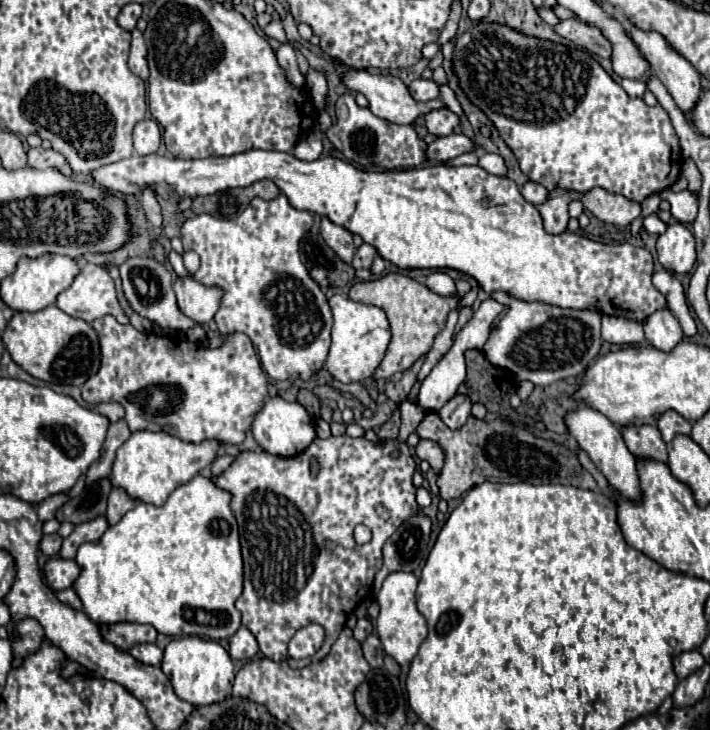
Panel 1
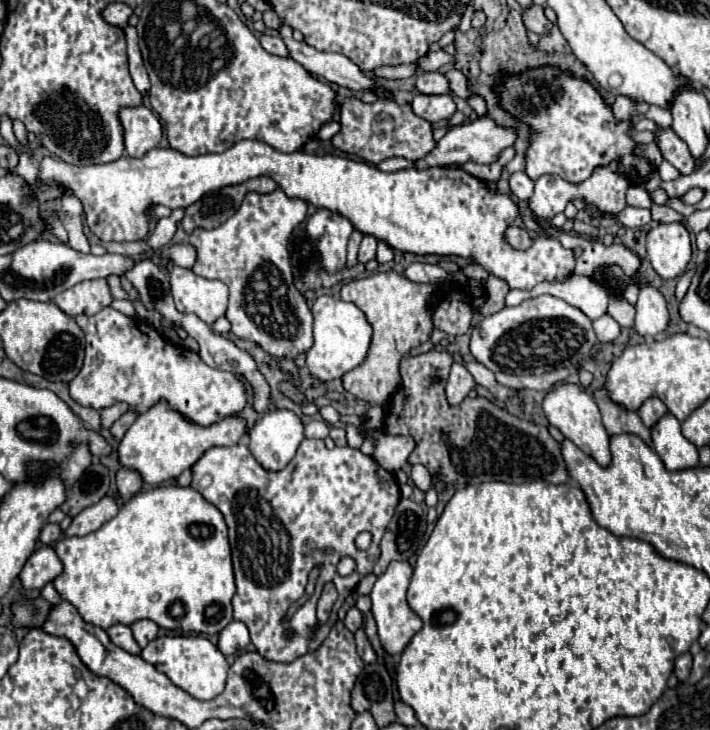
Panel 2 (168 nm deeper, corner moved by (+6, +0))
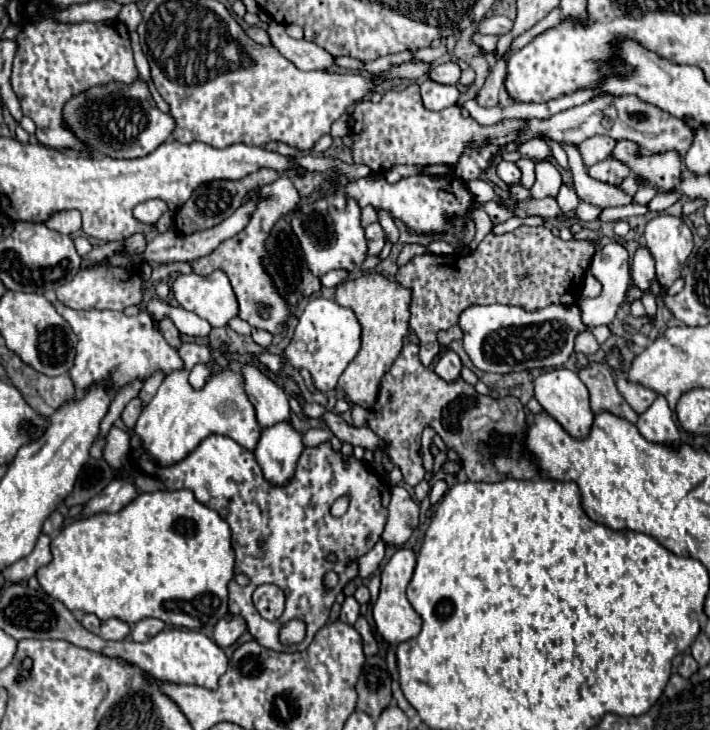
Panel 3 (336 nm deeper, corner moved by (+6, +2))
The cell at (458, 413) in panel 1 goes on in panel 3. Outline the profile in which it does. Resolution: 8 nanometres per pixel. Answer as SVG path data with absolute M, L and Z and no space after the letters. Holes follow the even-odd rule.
M446 349L446 353L438 359L438 363L434 367L434 371L446 381L454 381L456 377L460 377L460 369L462 369L460 357L452 349Z

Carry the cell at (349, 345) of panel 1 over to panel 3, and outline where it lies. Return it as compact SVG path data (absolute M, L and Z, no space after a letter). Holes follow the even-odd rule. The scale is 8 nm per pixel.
M312 299L298 319L294 335L284 349L284 357L294 369L308 369L318 391L328 393L360 349L360 323L352 309L340 307L334 299Z

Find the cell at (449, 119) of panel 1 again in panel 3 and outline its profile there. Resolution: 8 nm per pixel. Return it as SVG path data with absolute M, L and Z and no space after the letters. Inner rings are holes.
M428 79L420 85L420 91L422 91L424 107L430 111L440 111L450 105L456 105L456 101L460 97L460 93L454 85L442 85L442 83L428 81Z

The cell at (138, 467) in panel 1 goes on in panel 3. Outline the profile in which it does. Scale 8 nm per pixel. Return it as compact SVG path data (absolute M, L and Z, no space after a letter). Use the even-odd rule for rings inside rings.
M184 343L178 353L184 361L184 367L164 377L160 389L156 391L152 401L146 405L146 409L138 417L138 423L134 429L140 435L146 451L160 465L172 465L172 463L182 461L188 453L192 453L198 447L202 439L206 439L212 433L228 435L238 445L246 447L248 451L254 451L262 431L256 421L254 405L250 403L242 387L242 373L230 367L222 367L218 373L210 375L210 379L204 383L202 389L194 389L188 383L188 375L192 367L196 367L198 363L210 365L212 361L210 347L196 345L196 343Z

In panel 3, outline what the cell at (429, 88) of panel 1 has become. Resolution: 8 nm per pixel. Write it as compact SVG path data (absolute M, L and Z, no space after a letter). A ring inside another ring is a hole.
M444 63L444 65L438 65L434 69L430 69L430 79L434 79L436 83L444 83L444 85L456 85L458 79L460 79L460 73L462 69L458 67L458 63Z

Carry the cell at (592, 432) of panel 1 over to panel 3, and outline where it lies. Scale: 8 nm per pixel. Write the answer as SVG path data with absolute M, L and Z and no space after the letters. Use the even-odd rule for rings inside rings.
M550 369L534 379L534 397L544 407L548 415L552 415L572 437L582 439L588 435L590 425L594 421L594 413L588 403L588 389L576 375L576 371L570 369Z

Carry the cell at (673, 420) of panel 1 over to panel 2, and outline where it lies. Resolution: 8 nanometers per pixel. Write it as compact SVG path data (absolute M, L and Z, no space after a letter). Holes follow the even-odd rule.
M656 397L648 399L648 401L638 409L638 415L640 415L640 419L644 421L646 427L654 427L654 425L658 423L658 419L664 417L666 413L668 413L666 405L664 405L660 399L656 399Z

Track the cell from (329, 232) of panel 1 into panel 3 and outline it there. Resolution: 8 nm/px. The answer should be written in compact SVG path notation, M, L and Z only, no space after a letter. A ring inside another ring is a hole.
M336 191L316 201L302 203L292 213L290 225L300 241L306 265L316 277L322 277L332 269L344 269L348 273L360 271L366 259L366 237L364 227L360 223L360 207L356 199L350 199L342 191Z

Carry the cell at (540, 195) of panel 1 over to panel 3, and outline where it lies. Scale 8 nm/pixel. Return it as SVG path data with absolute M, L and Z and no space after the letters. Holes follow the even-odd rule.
M500 161L496 165L496 173L504 183L520 183L520 169L512 161Z

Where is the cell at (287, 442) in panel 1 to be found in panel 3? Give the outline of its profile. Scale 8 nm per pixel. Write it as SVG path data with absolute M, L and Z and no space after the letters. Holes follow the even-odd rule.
M276 423L274 427L268 427L262 431L262 437L256 445L256 461L264 473L264 479L272 485L286 485L294 471L296 471L296 461L304 451L304 443L302 443L302 435L290 425L290 423Z

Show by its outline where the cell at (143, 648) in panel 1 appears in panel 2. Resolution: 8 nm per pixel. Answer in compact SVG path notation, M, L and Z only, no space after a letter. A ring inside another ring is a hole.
M116 623L116 625L112 625L106 633L108 633L110 641L112 641L114 645L122 647L124 651L128 651L128 653L132 653L132 655L140 655L140 653L142 653L142 649L140 649L140 645L134 641L134 637L132 637L128 625Z

